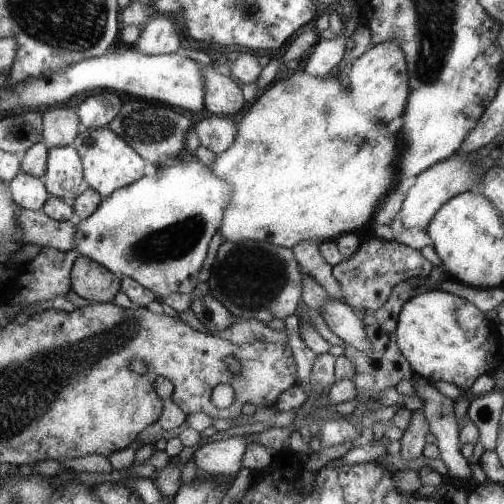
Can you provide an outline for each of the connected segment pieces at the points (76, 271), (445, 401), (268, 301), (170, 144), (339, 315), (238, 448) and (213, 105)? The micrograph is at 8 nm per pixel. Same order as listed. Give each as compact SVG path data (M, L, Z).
M80 254L73 266L72 289L78 296L94 303L110 303L120 292L118 277L102 263Z
M414 376L412 381L416 389L415 394L424 399L424 406L419 408L418 411L422 412L424 420L426 420L429 426L429 432L437 438L436 444L439 448L439 458L444 460L446 466L448 466L450 476L457 478L461 482L462 488L470 490L474 486L474 482L472 480L471 468L469 467L469 460L460 453L462 444L460 443L459 434L462 424L456 418L454 400L442 395L432 382L428 382L426 379Z
M252 239L222 241L216 262L210 268L209 294L224 304L238 320L256 319L263 323L273 318L285 320L286 316L296 314L302 302L303 277L295 252L290 247Z
M130 98L122 106L122 112L108 125L110 130L121 135L143 159L146 159L153 168L160 162L160 156L178 156L184 148L184 138L192 128L192 120L184 114L174 112L166 104L154 104L145 99Z
M329 296L327 305L320 314L332 332L338 338L342 338L346 345L350 345L360 352L369 351L371 340L365 333L362 318L354 312L352 307L341 301L334 300Z
M245 436L204 444L196 449L192 456L197 472L208 475L236 474L242 466L242 456L246 452L246 446Z
M216 64L202 66L205 75L205 108L212 115L226 117L242 112L246 106L242 84L234 78L222 75Z

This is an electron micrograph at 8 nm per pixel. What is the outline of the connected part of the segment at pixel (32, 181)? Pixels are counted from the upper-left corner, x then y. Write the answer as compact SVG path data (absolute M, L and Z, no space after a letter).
M21 172L8 183L9 194L22 209L41 211L48 198L48 187L40 177Z

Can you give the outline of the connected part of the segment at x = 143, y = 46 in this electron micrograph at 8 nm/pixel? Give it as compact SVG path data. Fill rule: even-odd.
M168 16L156 17L148 20L144 29L141 30L134 48L143 55L167 55L176 53L180 40L176 36L176 30L172 28L174 24L168 20Z

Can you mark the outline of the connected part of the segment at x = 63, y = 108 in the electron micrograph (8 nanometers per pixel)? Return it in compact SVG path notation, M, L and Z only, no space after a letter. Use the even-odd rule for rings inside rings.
M56 104L44 110L44 136L42 142L50 147L72 145L78 134L79 116L76 108L68 104Z

